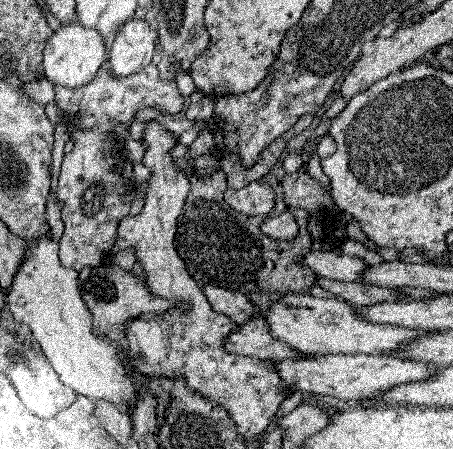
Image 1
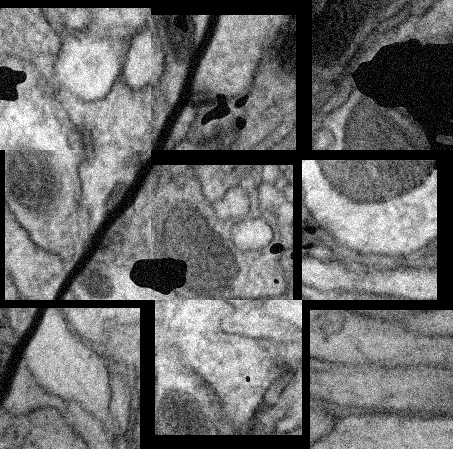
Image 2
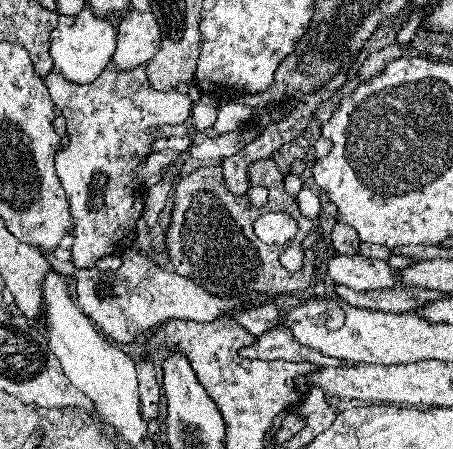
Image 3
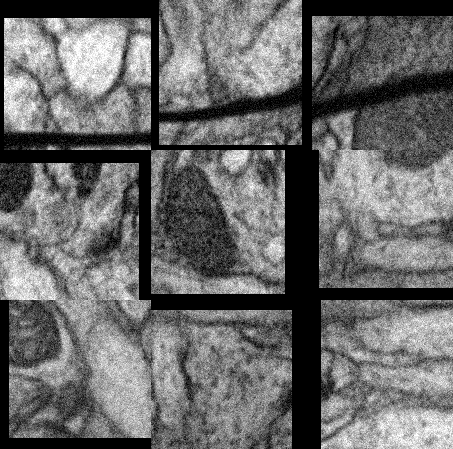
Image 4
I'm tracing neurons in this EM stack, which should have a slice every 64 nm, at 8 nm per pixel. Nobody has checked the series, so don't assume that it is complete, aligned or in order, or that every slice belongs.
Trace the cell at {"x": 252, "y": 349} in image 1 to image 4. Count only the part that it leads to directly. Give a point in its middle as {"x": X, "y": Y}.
{"x": 330, "y": 336}

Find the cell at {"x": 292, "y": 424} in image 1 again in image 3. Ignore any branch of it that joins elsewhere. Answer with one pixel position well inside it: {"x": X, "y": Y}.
{"x": 318, "y": 417}

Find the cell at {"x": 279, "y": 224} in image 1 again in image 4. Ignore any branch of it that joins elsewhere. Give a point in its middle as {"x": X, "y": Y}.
{"x": 254, "y": 217}

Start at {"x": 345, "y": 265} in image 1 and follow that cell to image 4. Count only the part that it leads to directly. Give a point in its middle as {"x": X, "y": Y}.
{"x": 396, "y": 255}

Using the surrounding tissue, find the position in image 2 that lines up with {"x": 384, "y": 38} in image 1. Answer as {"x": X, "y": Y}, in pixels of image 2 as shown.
{"x": 383, "y": 32}

